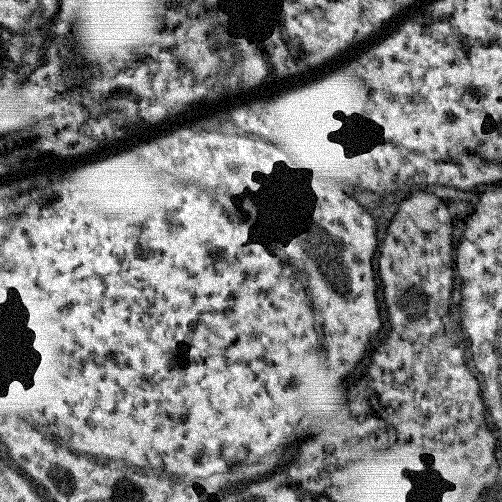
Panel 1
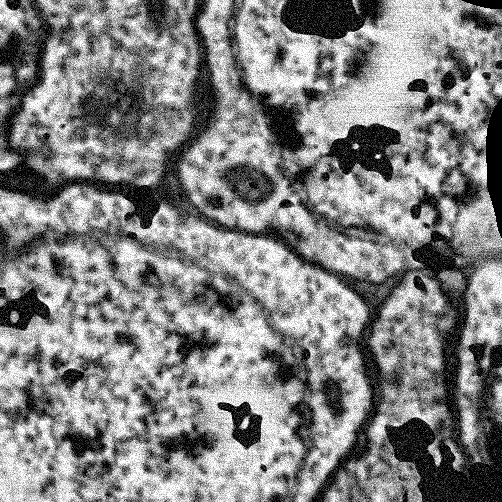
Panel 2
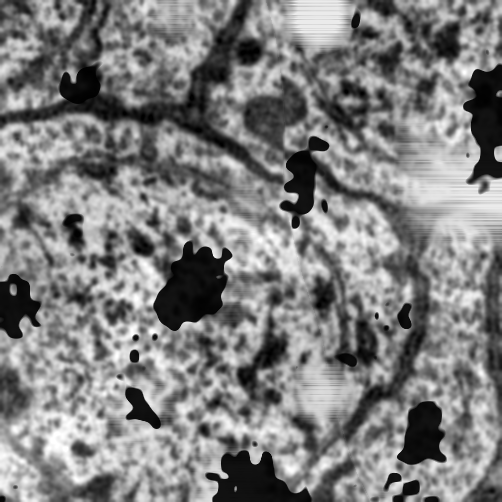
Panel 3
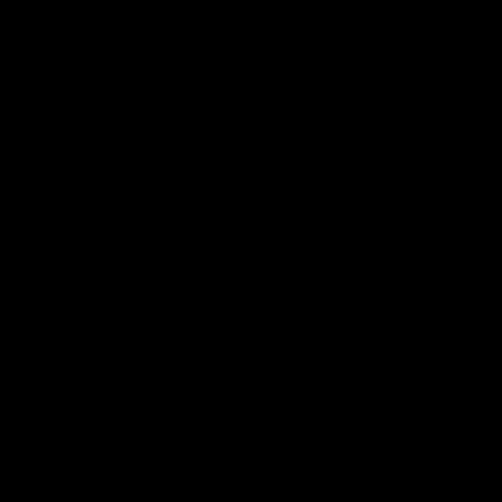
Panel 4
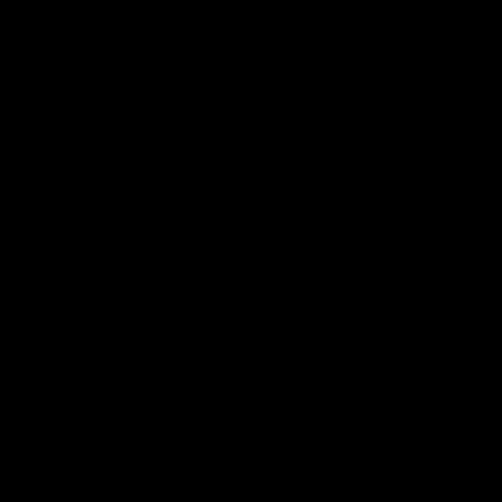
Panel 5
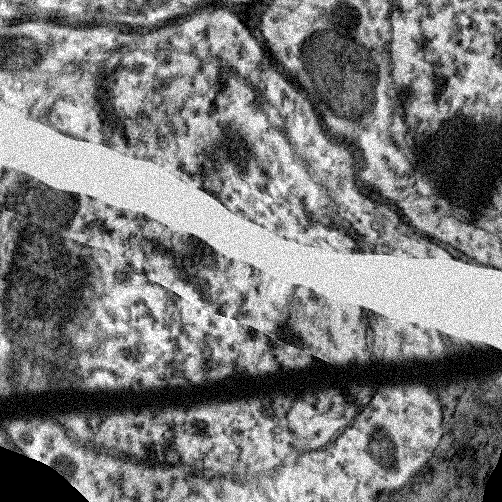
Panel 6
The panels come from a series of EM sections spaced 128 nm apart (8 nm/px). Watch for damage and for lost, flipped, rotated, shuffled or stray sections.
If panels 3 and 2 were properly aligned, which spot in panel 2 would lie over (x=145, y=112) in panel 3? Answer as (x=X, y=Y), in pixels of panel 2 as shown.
(x=106, y=170)

